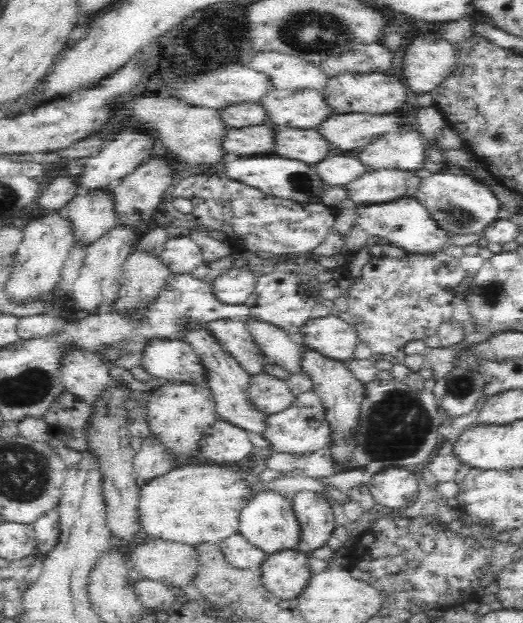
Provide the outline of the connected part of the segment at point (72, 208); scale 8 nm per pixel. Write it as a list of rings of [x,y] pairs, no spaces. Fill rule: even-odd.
[[[109,191],[77,195],[59,213],[60,218],[64,218],[72,230],[70,247],[86,249],[116,226],[112,200],[108,193]]]

